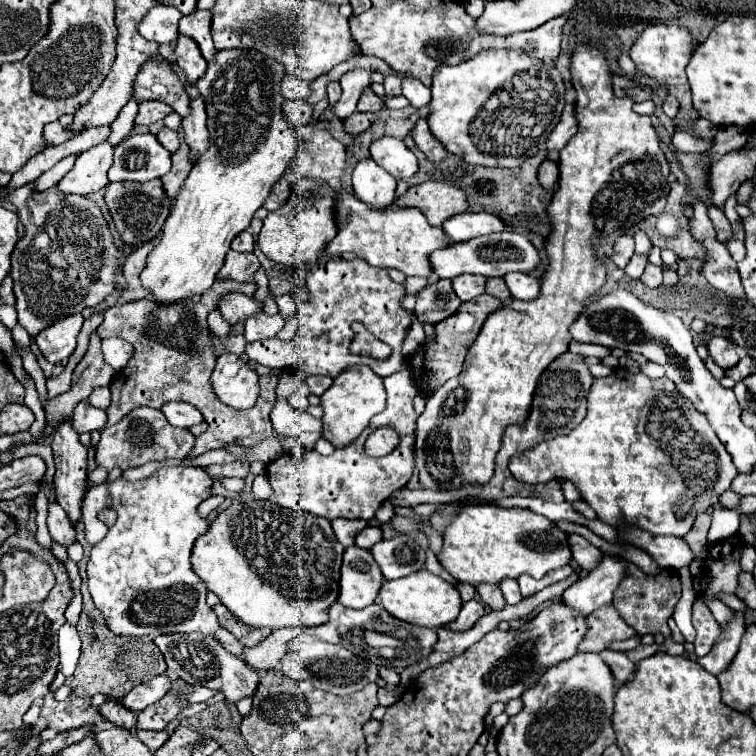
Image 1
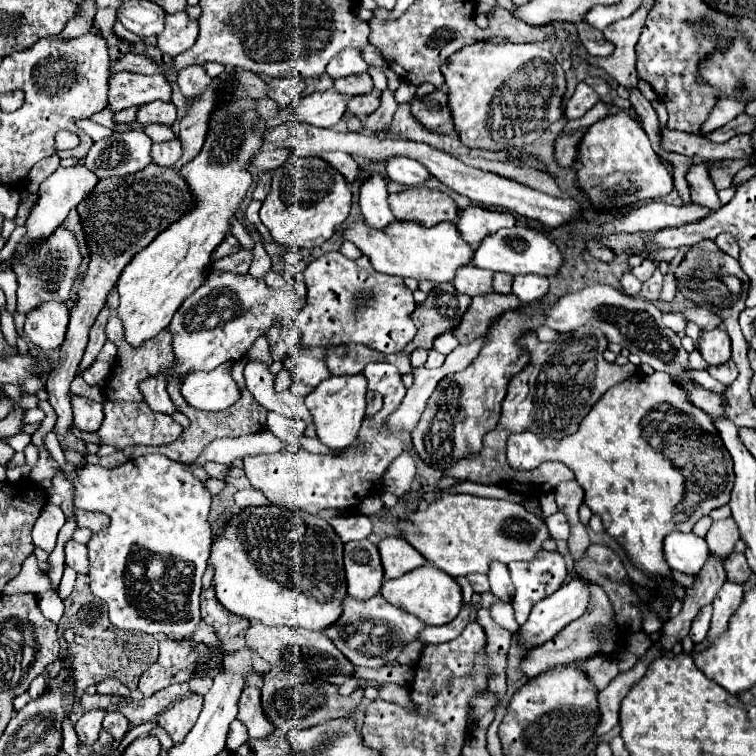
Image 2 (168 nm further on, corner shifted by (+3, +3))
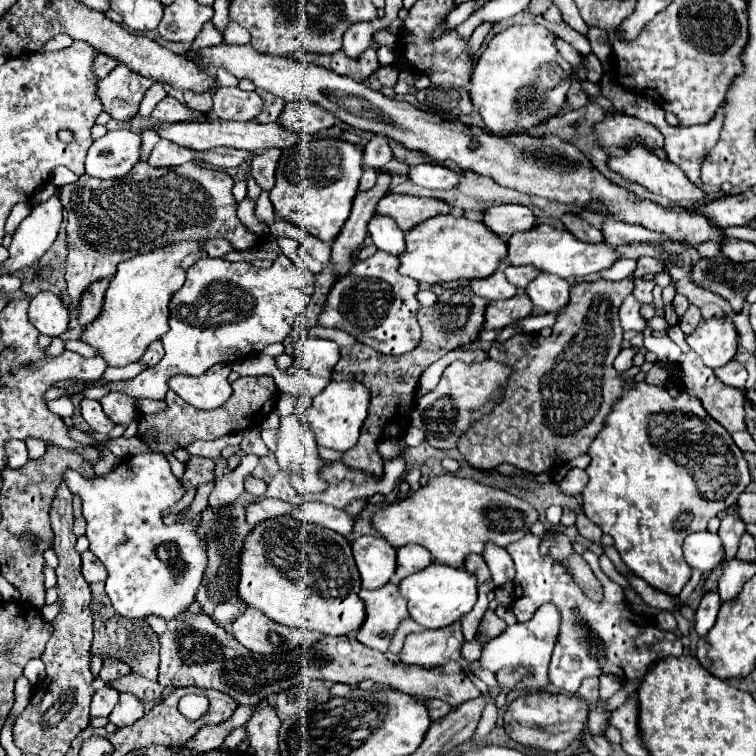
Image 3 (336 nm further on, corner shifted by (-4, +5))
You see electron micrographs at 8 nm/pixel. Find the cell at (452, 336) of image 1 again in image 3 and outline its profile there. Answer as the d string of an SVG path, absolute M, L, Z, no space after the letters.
M518 292L512 298L500 300L500 302L490 302L486 306L486 314L484 314L484 330L502 330L510 324L514 324L516 320L532 314L534 306L528 298L528 294Z

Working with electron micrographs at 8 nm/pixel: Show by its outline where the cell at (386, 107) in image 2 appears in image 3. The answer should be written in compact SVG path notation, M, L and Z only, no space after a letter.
M374 134L370 142L364 146L364 164L372 168L382 168L392 158L392 150L388 146L388 138L382 134Z

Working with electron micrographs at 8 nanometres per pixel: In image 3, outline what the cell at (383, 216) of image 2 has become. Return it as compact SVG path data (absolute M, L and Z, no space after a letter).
M374 212L372 220L368 224L368 232L380 250L394 254L394 256L398 256L400 250L404 250L404 232L396 226L394 218Z

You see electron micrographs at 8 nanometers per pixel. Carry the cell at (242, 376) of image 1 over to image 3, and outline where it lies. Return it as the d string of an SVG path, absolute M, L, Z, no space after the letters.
M216 364L202 376L176 376L170 378L168 384L190 406L214 410L232 396L232 386L228 382L230 372L230 364Z

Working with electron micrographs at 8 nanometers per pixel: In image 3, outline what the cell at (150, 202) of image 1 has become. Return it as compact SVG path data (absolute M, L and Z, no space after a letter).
M138 162L124 178L116 180L100 180L80 176L74 184L66 184L60 190L60 198L64 202L64 210L68 214L68 266L66 266L66 282L70 294L70 316L78 316L78 308L84 292L90 284L112 278L116 274L116 266L128 258L138 254L152 252L168 242L180 242L184 238L226 238L234 250L250 250L260 244L260 240L248 232L248 228L236 218L236 200L232 196L234 180L218 170L202 168L194 162L186 162L182 166L170 168L154 168L148 162Z

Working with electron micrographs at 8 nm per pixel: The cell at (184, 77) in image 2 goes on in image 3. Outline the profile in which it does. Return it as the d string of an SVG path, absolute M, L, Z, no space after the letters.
M208 22L208 26L204 26L204 30L200 32L200 38L196 38L196 42L192 42L190 52L192 52L192 54L198 54L202 48L220 46L222 42L224 42L224 38L220 36L220 32L214 28L212 22Z

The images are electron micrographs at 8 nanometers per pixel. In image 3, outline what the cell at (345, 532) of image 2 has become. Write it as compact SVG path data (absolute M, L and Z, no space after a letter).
M304 502L300 508L296 508L294 512L290 512L294 518L298 518L300 522L312 522L312 524L320 524L324 528L330 528L334 532L340 532L342 536L348 536L354 532L354 524L356 524L356 516L348 514L346 510L338 510L334 506L322 504L322 502Z

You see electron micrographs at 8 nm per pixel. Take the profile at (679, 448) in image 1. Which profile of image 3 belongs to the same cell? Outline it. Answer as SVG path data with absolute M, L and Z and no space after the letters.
M638 382L612 404L612 412L592 440L588 456L592 460L586 468L590 482L582 494L584 514L600 526L602 532L614 538L614 546L624 564L636 576L644 578L660 592L678 596L690 580L690 566L682 558L682 542L688 532L706 530L710 518L734 506L738 496L746 492L752 478L748 478L750 472L744 454L732 442L724 426L710 418L696 396L680 392L672 398L664 386Z

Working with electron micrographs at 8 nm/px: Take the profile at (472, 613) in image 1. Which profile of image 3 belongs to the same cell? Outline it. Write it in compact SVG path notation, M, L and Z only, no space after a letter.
M454 622L448 628L424 630L420 634L408 634L400 654L402 664L416 664L424 668L444 666L450 660L460 660L462 646L462 624Z

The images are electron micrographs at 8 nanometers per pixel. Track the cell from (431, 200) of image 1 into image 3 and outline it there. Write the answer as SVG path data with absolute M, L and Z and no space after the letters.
M386 194L378 202L376 210L392 216L402 230L408 230L428 218L450 214L450 204L436 198L418 198L410 194Z

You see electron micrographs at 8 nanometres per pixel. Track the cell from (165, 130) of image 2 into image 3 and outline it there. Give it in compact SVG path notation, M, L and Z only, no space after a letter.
M144 130L142 132L142 142L144 142L144 158L140 158L140 160L146 160L150 150L160 142L160 136L158 136L156 130Z

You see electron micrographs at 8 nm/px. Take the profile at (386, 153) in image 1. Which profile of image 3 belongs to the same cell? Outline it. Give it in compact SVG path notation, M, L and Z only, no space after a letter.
M422 162L422 164L410 166L410 170L408 170L408 180L412 180L418 186L424 186L424 188L446 190L446 188L456 186L458 178L460 176L454 170L450 170L448 166L442 166L442 164Z

